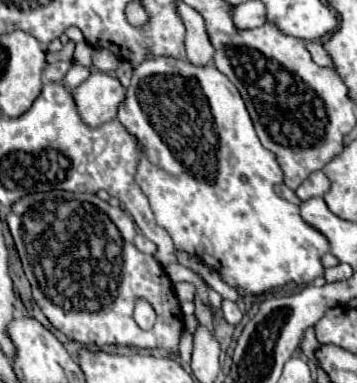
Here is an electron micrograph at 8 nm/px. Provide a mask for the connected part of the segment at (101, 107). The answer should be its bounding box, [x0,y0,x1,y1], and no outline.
[72,71,124,129]

